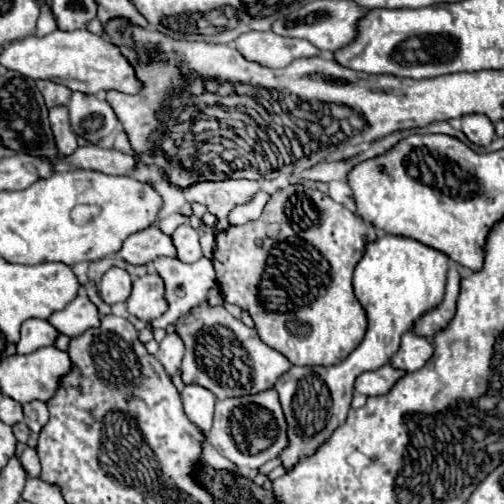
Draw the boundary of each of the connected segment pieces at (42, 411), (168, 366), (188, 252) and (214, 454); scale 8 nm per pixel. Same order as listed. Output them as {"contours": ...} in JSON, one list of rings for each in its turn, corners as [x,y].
{"contours":[[[[39,400],[23,404],[23,414],[25,414],[25,424],[33,432],[39,432],[43,428],[43,424],[47,424],[47,420],[49,420],[47,406],[43,402],[39,402]]],[[[169,332],[163,338],[163,342],[159,344],[159,352],[155,354],[155,358],[163,364],[169,378],[173,378],[175,372],[179,370],[179,366],[181,366],[183,354],[185,354],[185,344],[183,344],[181,336],[177,332]]],[[[181,224],[171,234],[171,240],[173,240],[173,246],[177,248],[177,258],[181,262],[195,262],[203,256],[199,246],[199,232],[193,230],[189,224]]],[[[207,440],[203,442],[203,460],[205,460],[209,466],[213,466],[215,470],[229,470],[229,472],[233,472],[233,474],[239,474],[239,468],[233,466],[227,458],[223,458]]]]}

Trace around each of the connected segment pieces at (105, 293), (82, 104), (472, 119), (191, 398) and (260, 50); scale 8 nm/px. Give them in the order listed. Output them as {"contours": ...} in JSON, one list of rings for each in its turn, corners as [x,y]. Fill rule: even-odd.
{"contours":[[[[113,266],[103,274],[99,282],[99,292],[107,304],[125,302],[131,294],[131,276],[123,268]]],[[[73,92],[67,108],[73,132],[91,144],[109,136],[117,126],[115,114],[103,96]]],[[[467,114],[461,118],[461,122],[463,122],[465,136],[475,146],[489,146],[493,142],[495,128],[493,128],[493,122],[485,114]]],[[[187,384],[181,390],[181,400],[187,418],[201,430],[209,432],[211,422],[213,422],[213,406],[215,406],[215,394],[199,384]]],[[[245,32],[235,40],[235,46],[245,60],[267,68],[283,68],[291,60],[321,54],[321,50],[307,40],[285,38],[275,32]]]]}

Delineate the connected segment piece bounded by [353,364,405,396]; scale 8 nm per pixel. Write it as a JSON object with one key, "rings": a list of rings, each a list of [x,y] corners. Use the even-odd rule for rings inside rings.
{"rings":[[[385,364],[381,368],[377,368],[377,370],[359,374],[355,384],[353,384],[353,390],[359,392],[359,394],[365,394],[365,396],[381,396],[383,392],[389,392],[391,386],[403,374],[405,372],[395,372],[395,368],[387,368],[387,364]]]}

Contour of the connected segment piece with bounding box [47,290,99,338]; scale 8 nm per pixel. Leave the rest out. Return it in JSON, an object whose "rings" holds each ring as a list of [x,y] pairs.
{"rings":[[[79,290],[77,298],[71,300],[63,310],[53,312],[47,322],[59,332],[69,338],[83,334],[87,328],[95,328],[99,324],[99,312],[91,300],[87,300],[87,294]]]}

